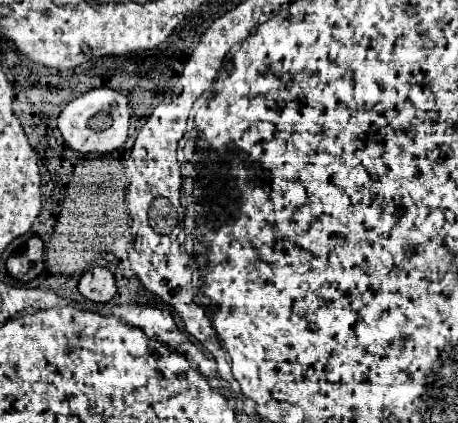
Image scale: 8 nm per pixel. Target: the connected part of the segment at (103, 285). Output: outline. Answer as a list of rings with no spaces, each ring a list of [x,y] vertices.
[[[90,267],[80,277],[78,291],[94,303],[108,303],[116,293],[114,275],[106,267]]]

